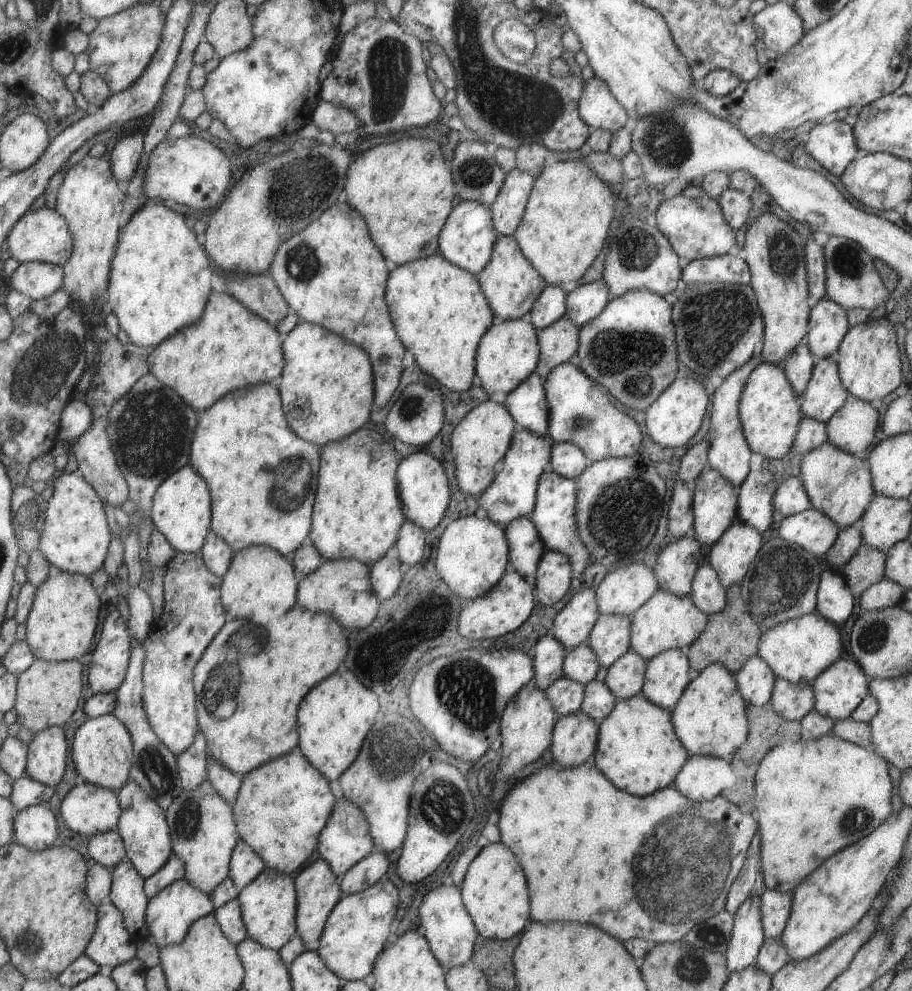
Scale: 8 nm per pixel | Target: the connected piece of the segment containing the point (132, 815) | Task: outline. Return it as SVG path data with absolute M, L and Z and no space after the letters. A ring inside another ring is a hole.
M128 780L115 793L121 807L117 831L122 838L125 860L131 862L141 878L149 878L165 864L168 856L172 853L165 811L151 797L148 797L134 780Z

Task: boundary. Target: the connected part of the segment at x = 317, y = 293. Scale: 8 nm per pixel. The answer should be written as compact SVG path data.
M346 202L332 204L317 220L305 226L301 232L293 234L277 247L268 272L285 302L296 313L299 321L318 324L329 332L342 336L346 341L360 346L369 357L374 386L374 404L383 408L395 388L399 386L402 373L401 360L405 347L399 340L385 304L385 285L388 277L385 257L369 238L369 231L363 217Z

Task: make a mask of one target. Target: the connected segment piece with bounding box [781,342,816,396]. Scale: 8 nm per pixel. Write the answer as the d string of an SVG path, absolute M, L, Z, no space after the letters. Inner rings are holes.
M805 342L795 346L782 360L782 369L793 390L801 396L810 379L815 356L811 354Z

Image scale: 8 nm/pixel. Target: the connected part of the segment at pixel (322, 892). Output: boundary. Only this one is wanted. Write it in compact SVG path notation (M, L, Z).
M319 857L312 864L297 872L293 880L296 890L296 933L303 942L313 942L321 936L328 914L341 898L339 878Z

